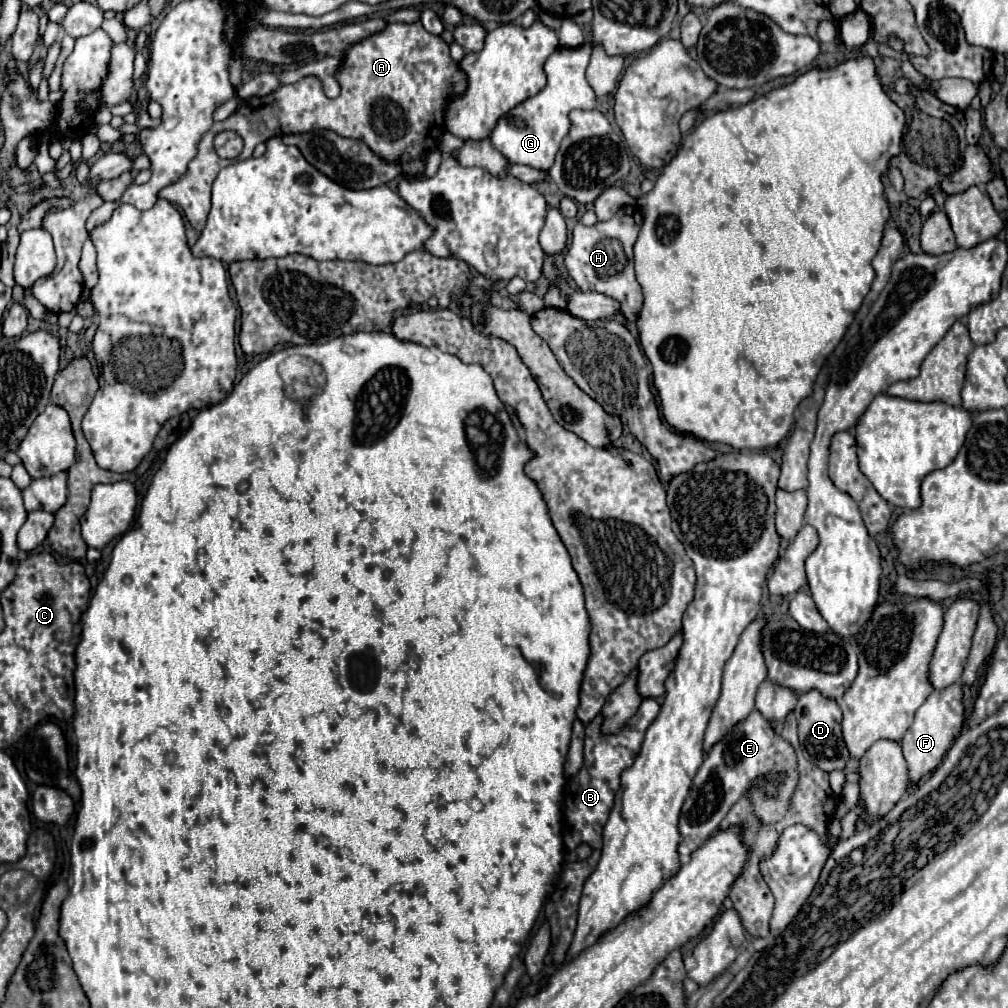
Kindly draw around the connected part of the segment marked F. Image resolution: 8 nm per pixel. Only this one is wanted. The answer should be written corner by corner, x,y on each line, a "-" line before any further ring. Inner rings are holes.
955,682
943,690
935,688
929,694
929,698
925,700
925,704
915,712
915,720
901,740
903,754
905,754
905,760
909,766
909,776
911,776
913,784
919,782
919,778
931,774
939,766
939,762
943,760
943,756
947,754
947,750
955,742
955,738
959,736
959,732
963,728
963,718
965,718
963,688
959,682

